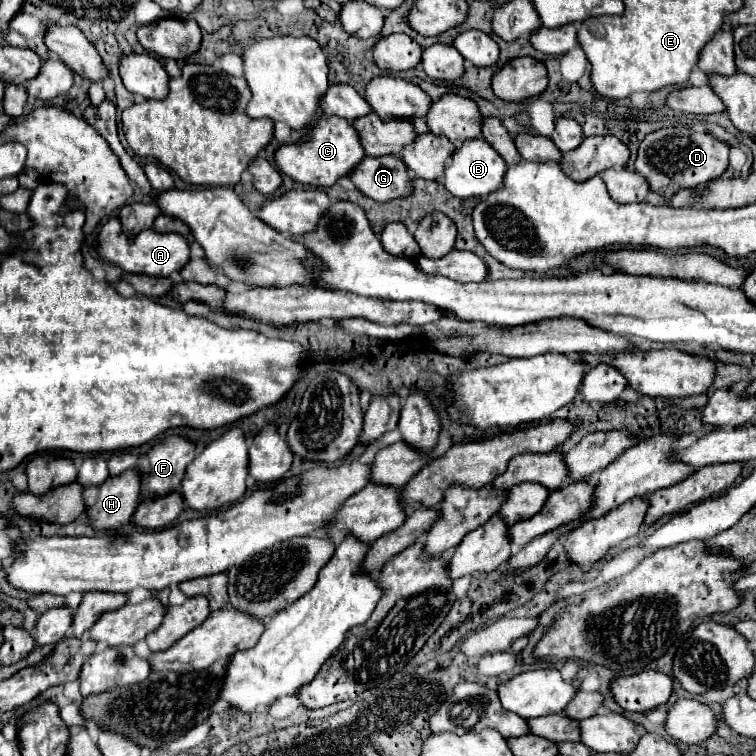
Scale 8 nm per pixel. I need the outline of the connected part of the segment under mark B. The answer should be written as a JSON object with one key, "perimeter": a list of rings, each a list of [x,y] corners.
{"perimeter":[[[472,138],[452,152],[452,164],[444,168],[442,184],[444,188],[448,188],[448,192],[452,192],[458,198],[472,198],[472,196],[486,198],[490,192],[500,188],[504,172],[506,162],[502,160],[502,156],[498,156],[498,152],[484,138]]]}

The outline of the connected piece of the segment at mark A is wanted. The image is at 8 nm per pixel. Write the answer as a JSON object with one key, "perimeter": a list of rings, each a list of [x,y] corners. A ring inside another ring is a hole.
{"perimeter":[[[110,218],[100,232],[96,234],[94,246],[98,250],[98,256],[102,260],[108,260],[110,264],[120,266],[124,272],[132,272],[132,274],[148,274],[148,276],[172,276],[176,272],[180,272],[180,268],[190,260],[190,250],[188,250],[188,242],[184,236],[180,234],[160,234],[150,230],[144,230],[140,234],[136,234],[132,240],[128,240],[128,236],[124,236],[120,220],[118,218]]]}

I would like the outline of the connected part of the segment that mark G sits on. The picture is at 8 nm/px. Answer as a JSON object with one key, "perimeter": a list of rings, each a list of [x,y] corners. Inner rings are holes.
{"perimeter":[[[400,156],[364,158],[348,176],[362,194],[380,202],[408,196],[412,188],[408,168]]]}

